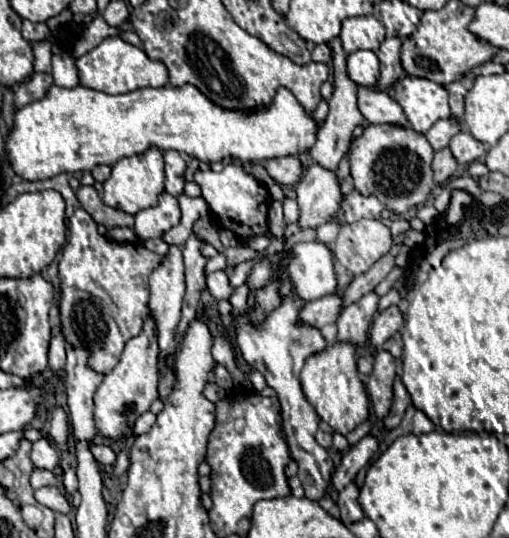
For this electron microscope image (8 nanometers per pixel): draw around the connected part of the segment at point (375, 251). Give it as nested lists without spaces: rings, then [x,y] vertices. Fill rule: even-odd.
[[[359,220],[339,228],[335,258],[353,274],[367,272],[391,248],[391,232],[381,220]]]

